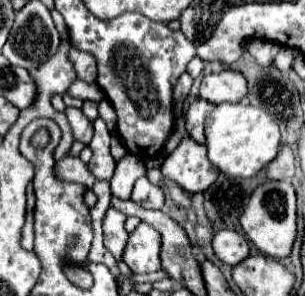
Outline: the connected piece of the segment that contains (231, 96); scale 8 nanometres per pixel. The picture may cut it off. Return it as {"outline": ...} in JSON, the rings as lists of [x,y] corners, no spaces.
{"outline":[[[222,69],[220,73],[206,75],[200,85],[200,97],[220,103],[240,103],[246,97],[246,77],[236,69]]]}

